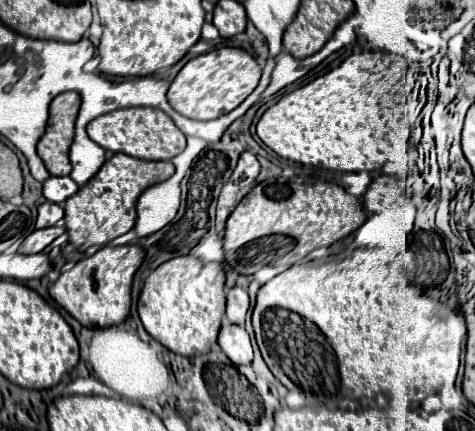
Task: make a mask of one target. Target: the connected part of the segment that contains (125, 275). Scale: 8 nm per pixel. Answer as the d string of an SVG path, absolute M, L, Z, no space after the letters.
M139 245L101 247L95 255L77 261L69 271L63 271L55 283L49 285L49 295L83 327L119 325L129 315L133 275L143 263L145 251Z

